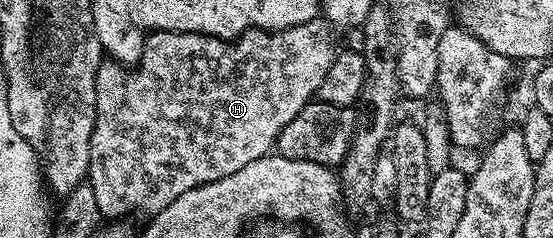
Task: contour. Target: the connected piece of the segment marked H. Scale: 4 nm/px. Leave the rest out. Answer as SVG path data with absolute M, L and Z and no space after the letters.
M322 18L313 19L307 24L286 28L280 32L264 32L261 28L253 28L232 41L218 40L216 36L202 36L196 32L152 31L150 35L144 39L144 52L134 67L130 68L116 62L103 62L97 70L95 121L89 150L87 180L93 186L93 195L97 197L97 210L100 217L107 222L119 222L124 218L131 218L127 216L137 215L138 212L143 215L143 218L156 216L158 212L165 210L165 206L169 206L169 202L173 202L173 198L181 198L185 190L193 190L202 184L217 182L229 174L237 174L241 166L249 166L249 162L257 162L257 158L268 155L276 147L281 130L306 104L316 99L321 82L325 82L325 74L329 74L329 66L333 66L337 55L336 33Z

